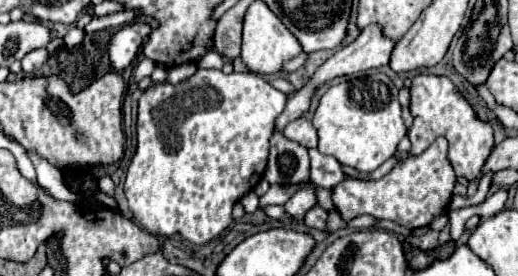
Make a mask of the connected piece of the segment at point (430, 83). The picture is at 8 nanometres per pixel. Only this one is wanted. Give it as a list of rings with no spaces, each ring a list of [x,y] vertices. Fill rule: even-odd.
[[[417,75],[411,81],[411,115],[413,127],[409,129],[409,139],[413,143],[411,153],[419,155],[435,141],[439,135],[447,137],[449,141],[449,161],[459,177],[469,181],[481,175],[481,169],[491,153],[493,147],[493,129],[491,125],[483,123],[473,107],[463,99],[463,95],[455,89],[455,85],[447,77],[437,75]]]

